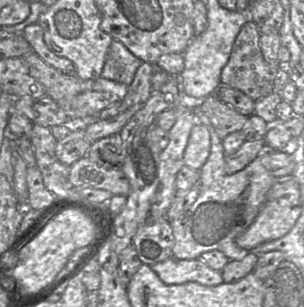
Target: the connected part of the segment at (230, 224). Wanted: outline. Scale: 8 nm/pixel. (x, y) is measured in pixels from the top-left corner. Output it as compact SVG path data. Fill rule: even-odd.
M195 103L197 123L206 125L210 132L211 149L207 161L199 170L200 193L196 201L178 218L169 221L174 236L172 256L177 259L196 259L204 252L219 250L229 260L242 259L249 251L239 247L236 238L241 235L259 214L267 193L275 181L261 162L261 154L242 170L228 174L222 140L208 117Z

